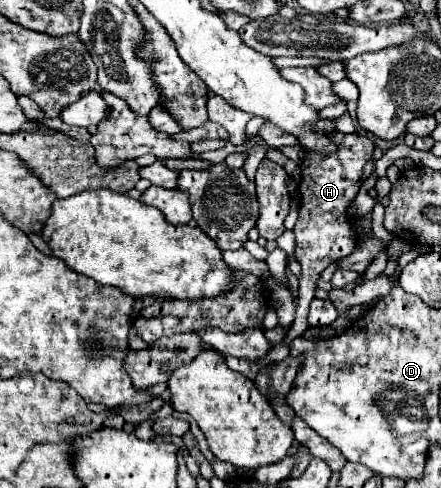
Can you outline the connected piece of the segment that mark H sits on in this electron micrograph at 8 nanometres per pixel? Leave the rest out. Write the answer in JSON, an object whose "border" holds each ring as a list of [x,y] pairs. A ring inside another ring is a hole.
{"border":[[[334,132],[334,142],[338,142],[338,154],[330,154],[330,158],[318,158],[318,154],[306,152],[306,158],[300,162],[302,182],[300,182],[300,216],[294,226],[296,232],[296,260],[302,266],[302,278],[298,286],[300,302],[296,308],[296,320],[282,340],[284,346],[298,336],[302,336],[308,328],[306,310],[310,300],[314,298],[314,284],[320,278],[320,272],[328,268],[338,258],[344,258],[354,252],[354,242],[358,242],[356,232],[352,230],[352,222],[346,216],[346,208],[356,198],[362,180],[362,168],[372,158],[374,144],[370,138],[360,134],[340,134]]]}

